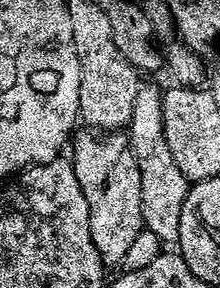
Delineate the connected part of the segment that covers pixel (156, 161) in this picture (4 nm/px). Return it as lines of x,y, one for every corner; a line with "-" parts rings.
144,82
137,93
129,124
129,146
141,173
143,226
152,231
162,244
178,244
181,229
181,205
185,205
189,180
181,173
175,154
167,140
165,95
155,83

